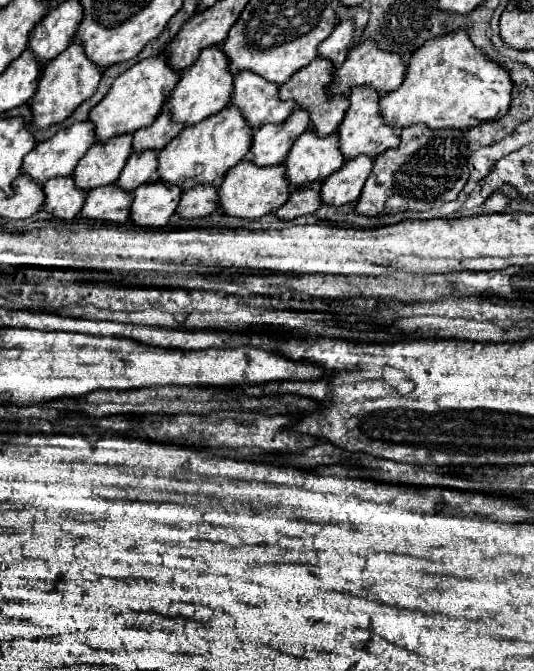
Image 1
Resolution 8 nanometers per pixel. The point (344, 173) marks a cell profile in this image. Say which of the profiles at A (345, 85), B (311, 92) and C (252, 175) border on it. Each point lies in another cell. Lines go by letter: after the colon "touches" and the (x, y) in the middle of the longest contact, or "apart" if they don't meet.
A: apart
B: apart
C: apart

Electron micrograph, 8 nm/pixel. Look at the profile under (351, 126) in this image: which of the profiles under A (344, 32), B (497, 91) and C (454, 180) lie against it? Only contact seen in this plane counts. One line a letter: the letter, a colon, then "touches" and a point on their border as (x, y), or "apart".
A: apart
B: touches (382, 116)
C: touches (391, 148)

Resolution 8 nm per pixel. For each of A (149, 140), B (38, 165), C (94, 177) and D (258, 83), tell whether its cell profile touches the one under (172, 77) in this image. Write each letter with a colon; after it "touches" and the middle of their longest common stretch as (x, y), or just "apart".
A: touches (151, 123)
B: touches (93, 129)
C: touches (114, 137)
D: apart

